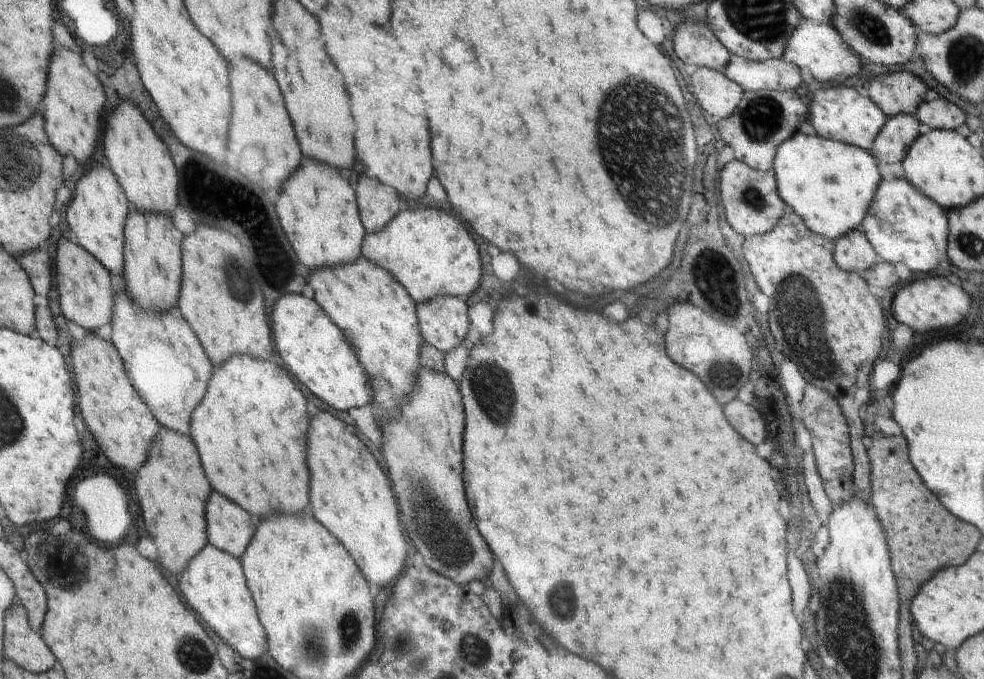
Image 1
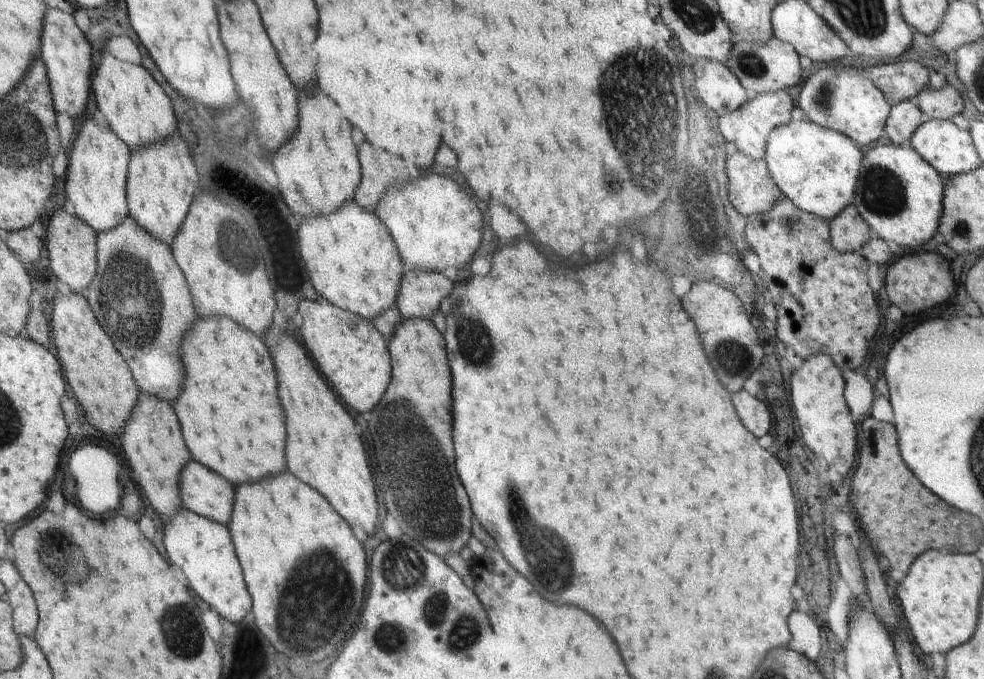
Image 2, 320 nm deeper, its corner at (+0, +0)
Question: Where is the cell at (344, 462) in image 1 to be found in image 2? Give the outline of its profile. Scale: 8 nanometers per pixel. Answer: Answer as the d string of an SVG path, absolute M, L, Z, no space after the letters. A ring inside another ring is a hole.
M282 336L272 352L278 360L278 376L282 376L282 404L286 404L286 416L290 416L290 448L286 448L290 472L318 488L350 524L358 524L366 534L372 534L378 502L354 420L290 336Z

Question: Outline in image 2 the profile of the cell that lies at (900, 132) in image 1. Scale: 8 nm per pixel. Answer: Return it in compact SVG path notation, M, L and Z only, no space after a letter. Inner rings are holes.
M906 99L900 103L894 103L883 132L895 145L908 145L917 128L928 119L929 116L921 111L915 100Z

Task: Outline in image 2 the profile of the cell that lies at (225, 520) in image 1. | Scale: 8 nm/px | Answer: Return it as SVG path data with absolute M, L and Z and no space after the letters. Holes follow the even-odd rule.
M196 459L182 471L181 495L188 509L226 526L231 522L234 508L232 484Z

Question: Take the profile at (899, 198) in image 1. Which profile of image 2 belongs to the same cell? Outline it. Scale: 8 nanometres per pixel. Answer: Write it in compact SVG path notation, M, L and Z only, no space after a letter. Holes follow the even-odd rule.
M891 143L880 144L866 152L858 178L858 200L853 200L852 204L861 213L866 224L874 229L876 237L918 251L924 242L928 242L934 236L936 228L940 226L941 216L944 212L944 198L945 188L942 186L937 169L909 144Z

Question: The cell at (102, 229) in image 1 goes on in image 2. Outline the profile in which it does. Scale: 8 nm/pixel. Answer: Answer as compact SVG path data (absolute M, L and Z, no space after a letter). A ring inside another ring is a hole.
M85 117L82 121L82 132L80 138L72 150L72 156L66 154L65 161L70 158L70 180L68 180L68 198L74 202L78 214L87 220L97 232L114 228L120 224L122 218L126 218L131 212L129 207L128 194L128 170L130 170L130 160L132 152L130 146L116 134L115 130L109 127L100 126L94 118Z

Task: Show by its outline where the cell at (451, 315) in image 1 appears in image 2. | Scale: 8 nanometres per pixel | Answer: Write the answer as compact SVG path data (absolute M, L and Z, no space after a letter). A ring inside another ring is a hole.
M414 272L398 294L398 310L403 320L430 319L439 312L442 300L450 294L452 282L438 272Z

